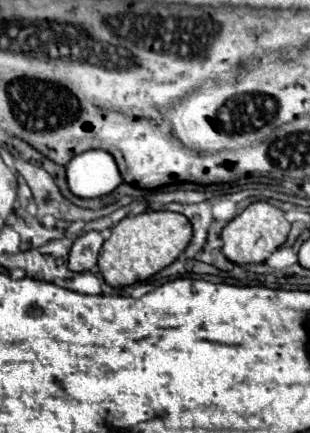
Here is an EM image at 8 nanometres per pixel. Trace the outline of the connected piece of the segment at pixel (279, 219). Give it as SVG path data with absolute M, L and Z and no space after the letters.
M256 201L256 203L250 203L240 215L236 215L222 229L221 239L224 241L222 253L226 255L226 259L238 265L264 263L286 241L288 233L290 233L290 223L286 221L284 211L266 201Z

